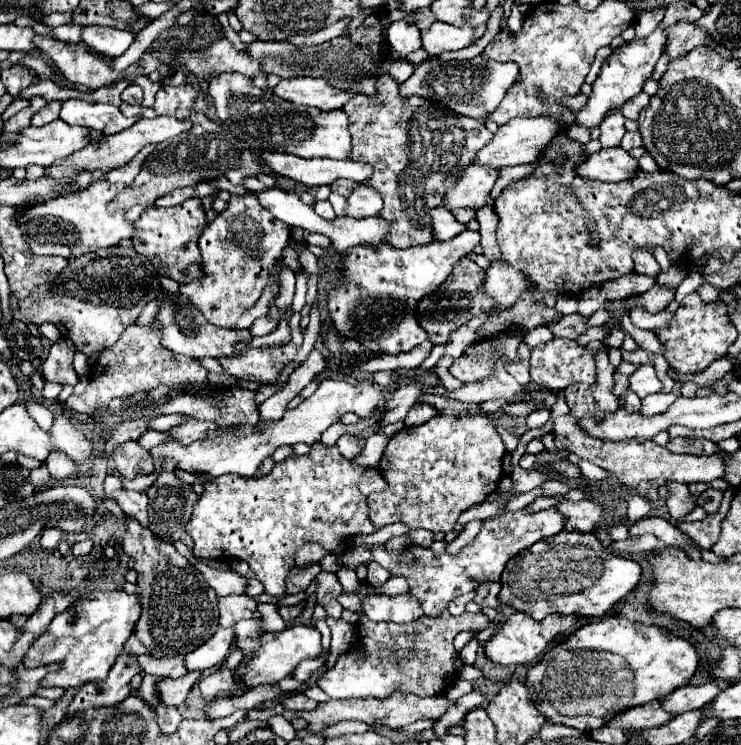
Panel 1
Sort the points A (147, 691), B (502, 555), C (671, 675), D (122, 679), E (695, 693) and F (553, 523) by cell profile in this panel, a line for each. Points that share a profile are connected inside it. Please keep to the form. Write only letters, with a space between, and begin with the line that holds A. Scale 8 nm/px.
A
B F
C
D
E

